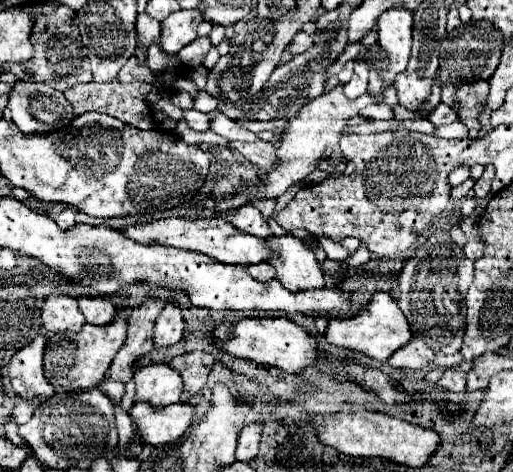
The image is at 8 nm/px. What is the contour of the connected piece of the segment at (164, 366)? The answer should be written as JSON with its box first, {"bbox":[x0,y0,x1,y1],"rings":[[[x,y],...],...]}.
{"bbox":[134,363,182,407],"rings":[[[150,363],[142,365],[134,373],[136,381],[136,401],[148,401],[154,407],[166,407],[180,401],[182,379],[176,369],[170,369],[168,363]]]}

